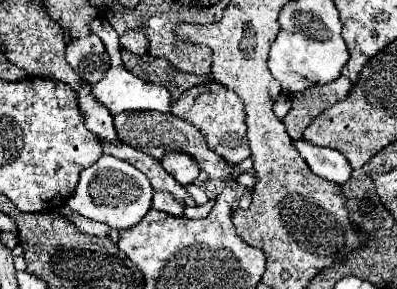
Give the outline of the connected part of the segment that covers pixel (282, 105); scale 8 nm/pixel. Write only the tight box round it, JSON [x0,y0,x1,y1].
[273,93,291,119]

